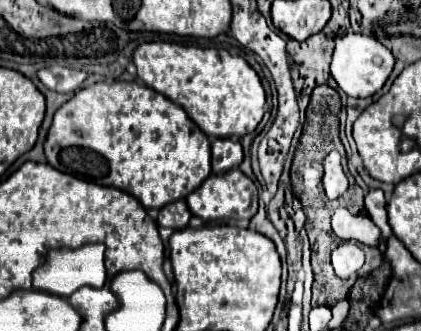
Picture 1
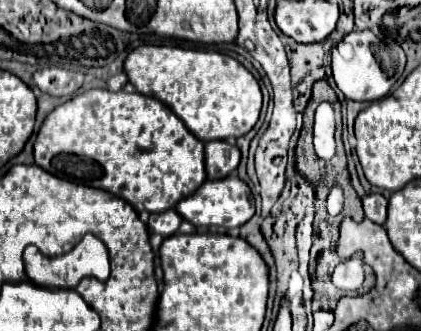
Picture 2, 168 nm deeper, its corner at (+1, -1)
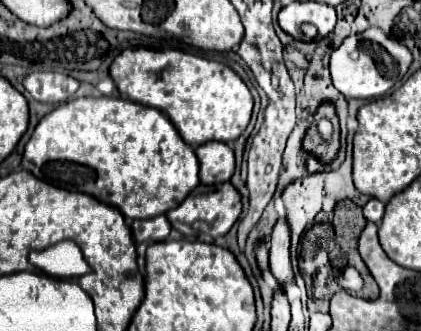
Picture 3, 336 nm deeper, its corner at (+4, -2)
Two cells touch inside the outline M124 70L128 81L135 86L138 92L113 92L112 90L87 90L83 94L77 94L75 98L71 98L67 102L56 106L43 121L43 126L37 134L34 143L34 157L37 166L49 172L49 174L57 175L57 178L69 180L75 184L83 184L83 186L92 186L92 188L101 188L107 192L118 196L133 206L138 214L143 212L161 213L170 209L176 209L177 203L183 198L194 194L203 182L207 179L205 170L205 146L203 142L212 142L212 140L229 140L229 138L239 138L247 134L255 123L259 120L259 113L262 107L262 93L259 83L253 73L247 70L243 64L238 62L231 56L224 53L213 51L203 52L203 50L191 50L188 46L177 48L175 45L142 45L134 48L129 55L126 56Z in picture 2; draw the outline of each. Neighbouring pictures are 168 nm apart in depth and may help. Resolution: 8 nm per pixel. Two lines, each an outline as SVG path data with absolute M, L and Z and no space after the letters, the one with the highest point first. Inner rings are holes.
M160 43L134 48L126 56L124 64L128 81L135 86L136 90L147 97L155 97L163 102L163 105L169 106L171 111L201 142L239 138L247 134L259 120L262 93L257 79L243 64L224 53L191 50L188 46L177 48L175 45Z
M97 88L77 94L50 112L38 133L34 143L37 166L62 180L107 190L133 206L138 214L176 209L179 201L194 194L207 179L203 142L187 129L169 106L139 92Z

